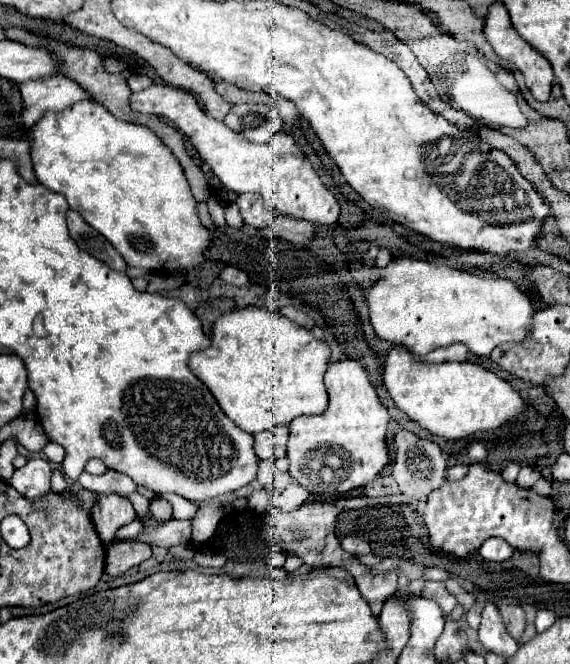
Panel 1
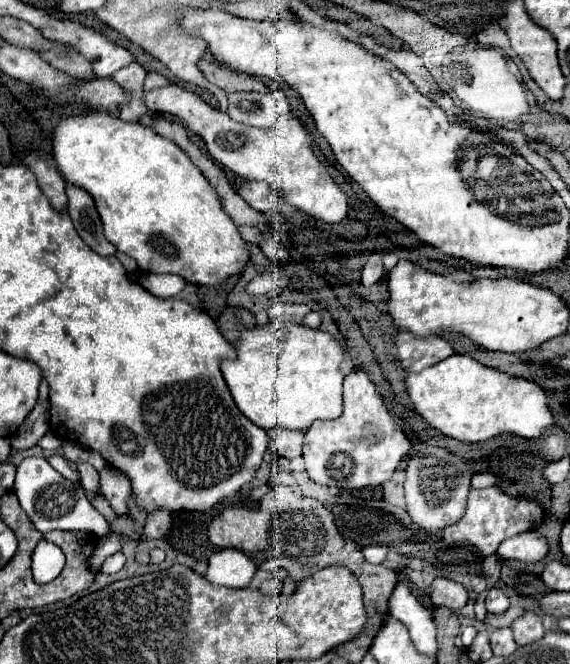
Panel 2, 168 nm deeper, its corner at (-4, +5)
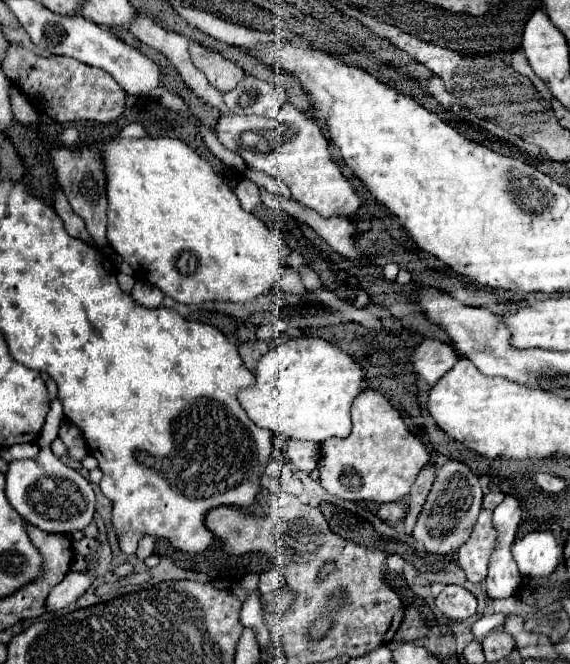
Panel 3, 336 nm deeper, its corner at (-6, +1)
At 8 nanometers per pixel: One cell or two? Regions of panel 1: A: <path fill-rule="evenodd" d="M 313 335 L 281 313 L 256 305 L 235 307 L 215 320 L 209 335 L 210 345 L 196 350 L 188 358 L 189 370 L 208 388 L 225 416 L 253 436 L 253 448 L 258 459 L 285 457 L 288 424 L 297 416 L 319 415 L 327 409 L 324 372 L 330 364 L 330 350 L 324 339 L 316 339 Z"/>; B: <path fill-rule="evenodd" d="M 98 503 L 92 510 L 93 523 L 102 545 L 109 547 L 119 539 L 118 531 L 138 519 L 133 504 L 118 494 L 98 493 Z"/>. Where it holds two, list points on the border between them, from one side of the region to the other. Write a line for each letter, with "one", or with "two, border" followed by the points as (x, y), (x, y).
A: two, border (287, 425), (274, 425), (251, 434)
B: one

